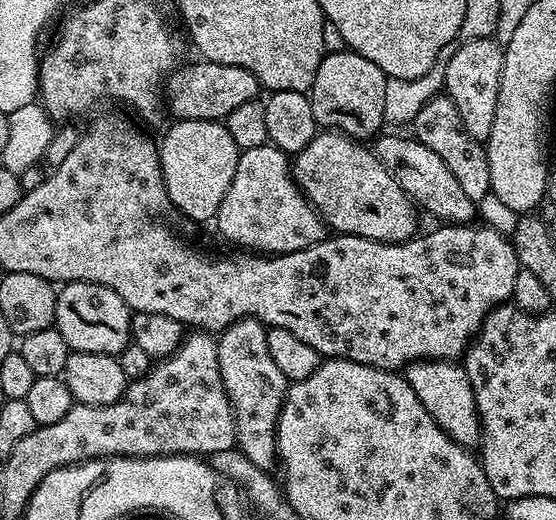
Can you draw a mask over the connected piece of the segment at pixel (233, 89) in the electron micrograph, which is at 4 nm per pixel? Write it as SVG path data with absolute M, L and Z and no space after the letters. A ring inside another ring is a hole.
M203 59L197 62L197 65L185 64L177 68L166 82L166 109L173 113L173 118L181 121L220 121L226 119L234 107L242 107L242 103L250 103L261 96L262 86L256 76L246 71L246 67L219 65Z

